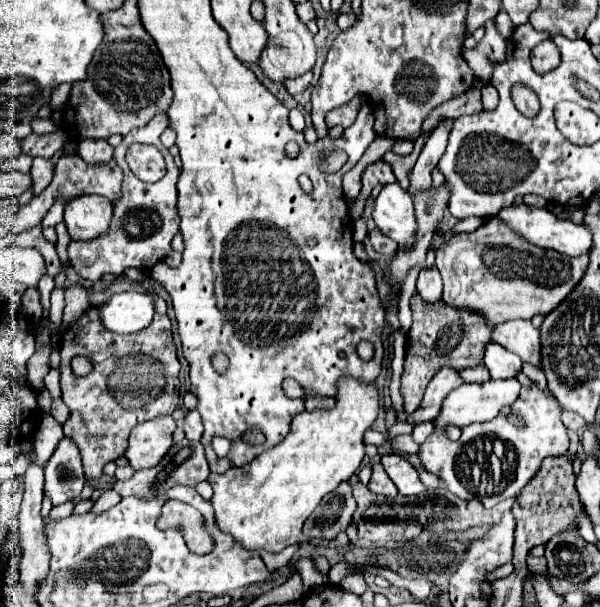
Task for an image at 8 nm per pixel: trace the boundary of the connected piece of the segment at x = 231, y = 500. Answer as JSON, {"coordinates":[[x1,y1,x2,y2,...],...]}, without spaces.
{"coordinates":[[343,379,335,399,337,405,329,411,295,415,289,435,251,463,231,467,223,475,209,475,215,489,215,523,247,551,279,553,289,545,307,541,303,533,305,519,329,491,349,479,361,465,365,455,363,433,379,413,379,393,373,383]]}

